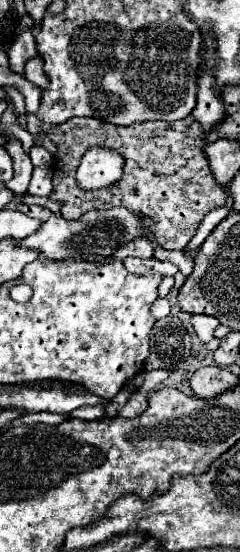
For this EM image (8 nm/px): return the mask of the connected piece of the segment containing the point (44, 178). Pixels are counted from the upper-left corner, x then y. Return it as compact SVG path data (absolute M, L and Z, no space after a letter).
M34 167L32 179L28 185L30 195L40 195L46 197L52 191L52 169L50 167Z

